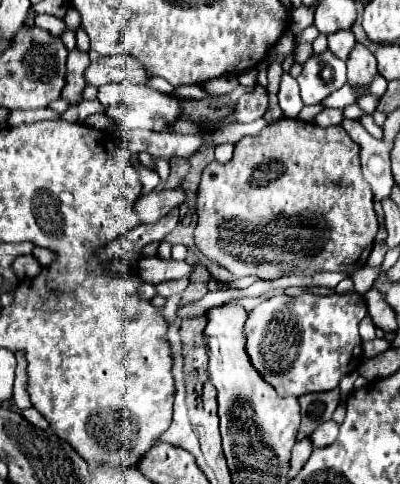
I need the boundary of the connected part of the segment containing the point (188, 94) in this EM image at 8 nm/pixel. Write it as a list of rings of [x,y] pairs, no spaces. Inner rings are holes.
[[[192,84],[192,86],[180,86],[180,88],[176,88],[174,96],[176,98],[196,98],[196,100],[200,100],[200,98],[206,96],[206,92],[200,86]]]

